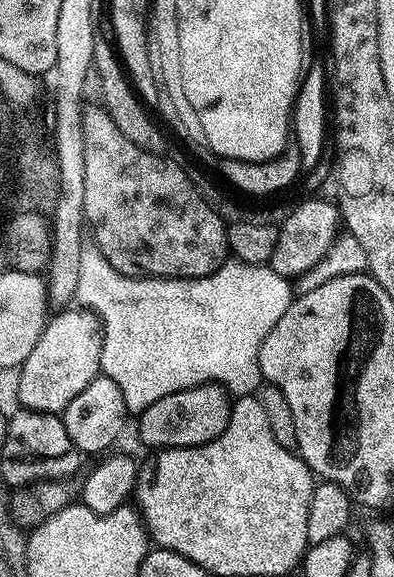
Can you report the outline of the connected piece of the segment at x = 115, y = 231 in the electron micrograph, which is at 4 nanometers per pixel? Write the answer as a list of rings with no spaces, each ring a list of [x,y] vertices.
[[[87,104],[81,110],[80,120],[83,123],[84,135],[84,211],[86,212],[86,222],[89,232],[92,232],[92,240],[98,244],[104,259],[116,271],[120,271],[125,277],[207,277],[219,269],[228,259],[228,246],[226,243],[227,222],[222,216],[211,207],[209,200],[194,188],[193,181],[190,180],[189,172],[181,169],[174,161],[169,161],[166,155],[148,153],[132,143],[127,136],[120,133],[116,123],[106,114],[101,104]]]

